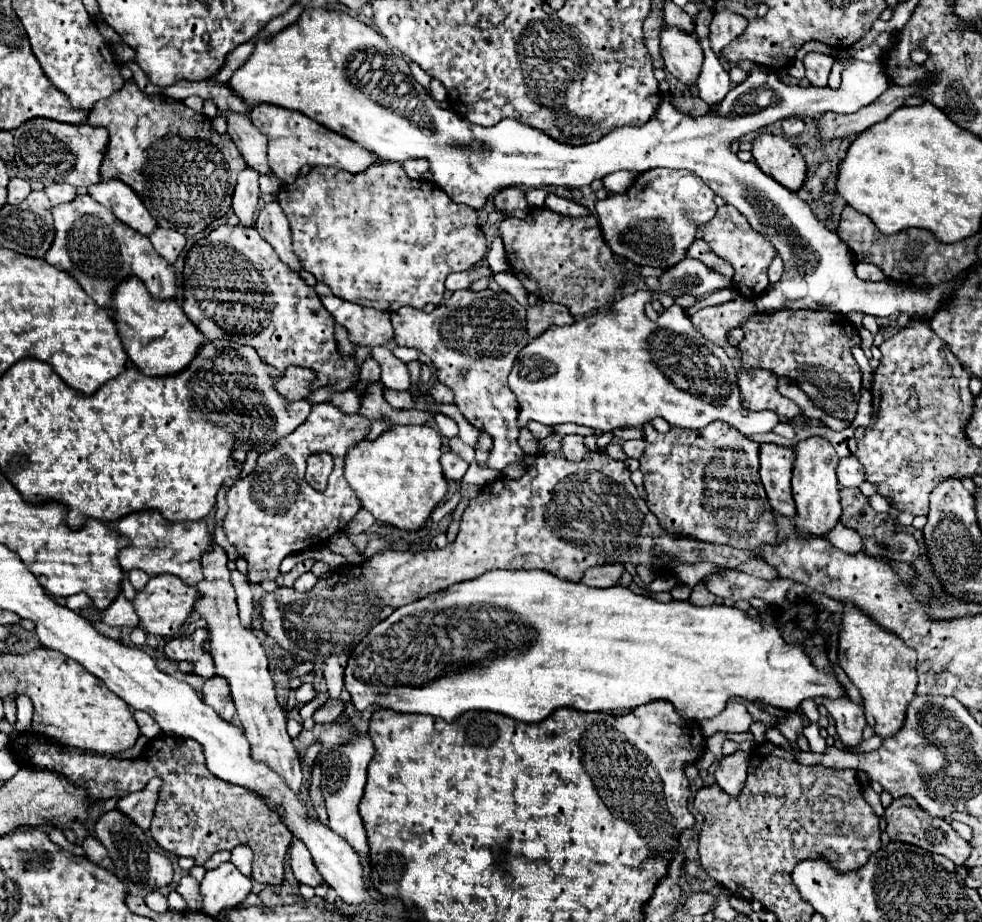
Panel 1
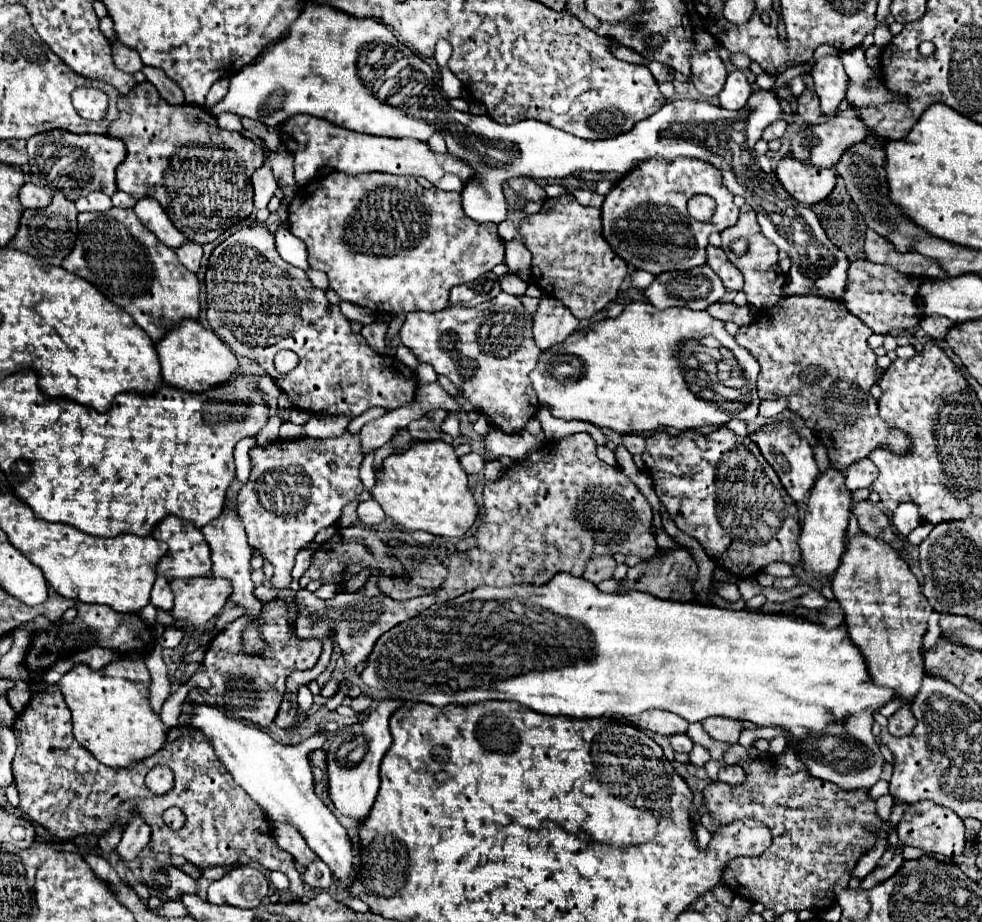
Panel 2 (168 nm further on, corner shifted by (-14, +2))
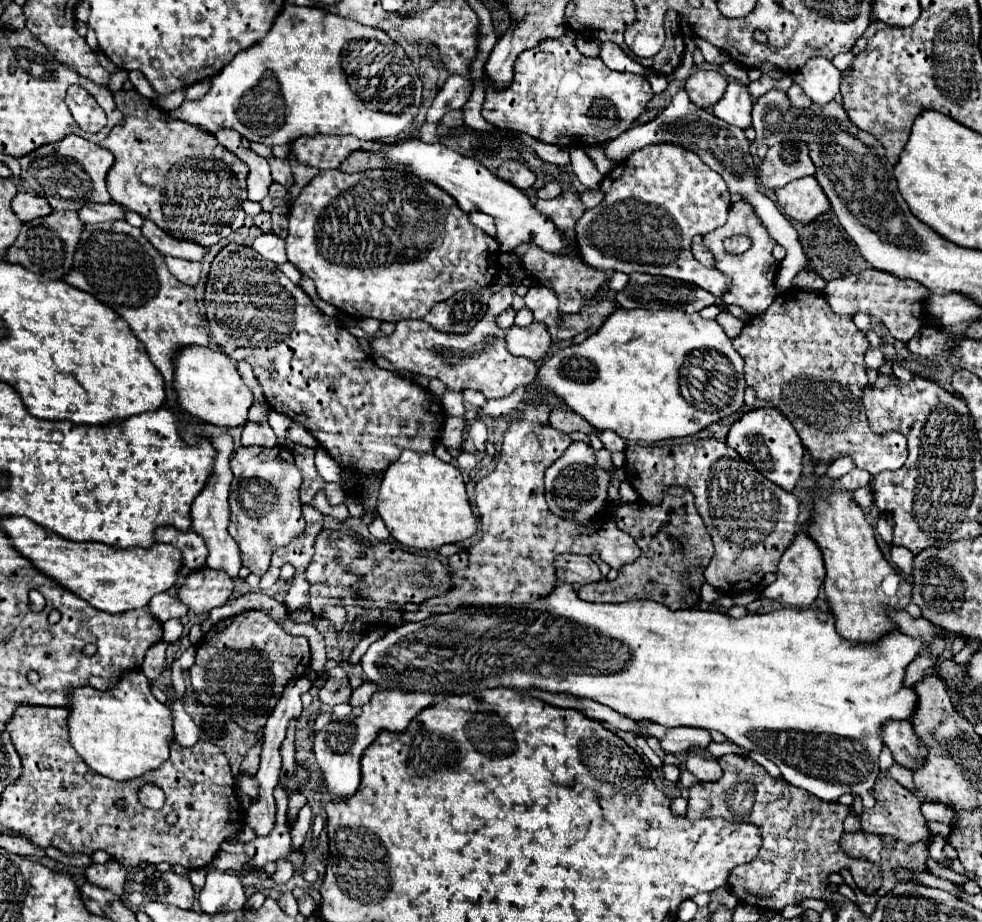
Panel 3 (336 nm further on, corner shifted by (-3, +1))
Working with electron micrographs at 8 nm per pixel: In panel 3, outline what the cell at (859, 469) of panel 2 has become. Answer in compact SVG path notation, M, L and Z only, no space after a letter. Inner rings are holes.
M854 469L848 475L840 477L840 487L846 491L856 491L860 487L868 487L868 479L870 475L864 469Z

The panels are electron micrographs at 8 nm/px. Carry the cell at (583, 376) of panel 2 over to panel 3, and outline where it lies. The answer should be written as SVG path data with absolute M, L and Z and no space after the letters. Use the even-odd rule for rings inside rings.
M618 309L610 315L610 319L602 325L602 329L596 335L588 337L580 345L560 349L554 357L550 357L540 367L538 377L534 379L532 387L536 387L536 389L544 387L548 391L554 391L558 397L562 397L566 401L566 405L574 413L582 415L598 431L610 429L628 441L654 443L654 441L694 435L700 429L708 427L710 423L740 411L740 407L744 405L746 381L744 381L742 357L736 353L730 337L724 333L724 329L714 319L708 321L708 319L700 317L700 313L688 315L684 311L644 311L644 309L624 311L624 309ZM698 349L720 351L720 355L724 355L724 359L728 359L728 363L732 363L732 371L736 371L736 383L740 383L740 387L736 387L736 399L732 399L732 403L728 403L728 407L720 407L720 411L716 411L716 415L708 415L708 411L700 411L700 407L692 407L692 401L688 401L688 397L684 397L682 389L680 389L680 369L682 369L686 357Z

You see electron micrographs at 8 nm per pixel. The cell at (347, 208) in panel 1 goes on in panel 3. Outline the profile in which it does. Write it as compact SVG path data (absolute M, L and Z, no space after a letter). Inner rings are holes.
M338 169L320 171L292 203L288 223L288 261L314 281L318 295L326 303L350 315L356 313L394 323L400 319L422 319L434 303L448 301L458 291L470 287L486 287L500 271L498 249L492 247L492 237L468 223L468 213L460 211L456 199L414 175L382 169L352 175Z

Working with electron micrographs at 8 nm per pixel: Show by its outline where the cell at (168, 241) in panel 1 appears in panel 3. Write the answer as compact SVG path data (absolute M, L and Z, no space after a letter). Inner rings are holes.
M166 257L166 265L170 269L170 273L182 281L184 285L190 285L190 287L196 287L196 283L200 281L200 273L202 273L202 267L200 263L194 263L194 261L186 261L186 259L176 259L176 257Z

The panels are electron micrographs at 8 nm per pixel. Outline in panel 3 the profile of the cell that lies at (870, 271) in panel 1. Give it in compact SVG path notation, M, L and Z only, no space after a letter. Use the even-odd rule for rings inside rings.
M866 269L858 275L848 275L842 279L834 279L826 283L824 295L828 297L828 303L834 313L838 315L854 315L854 313L866 313L878 317L890 331L894 339L900 341L910 341L914 333L922 327L924 323L924 303L930 295L926 287L922 287L916 281L900 281L884 271L876 269Z

